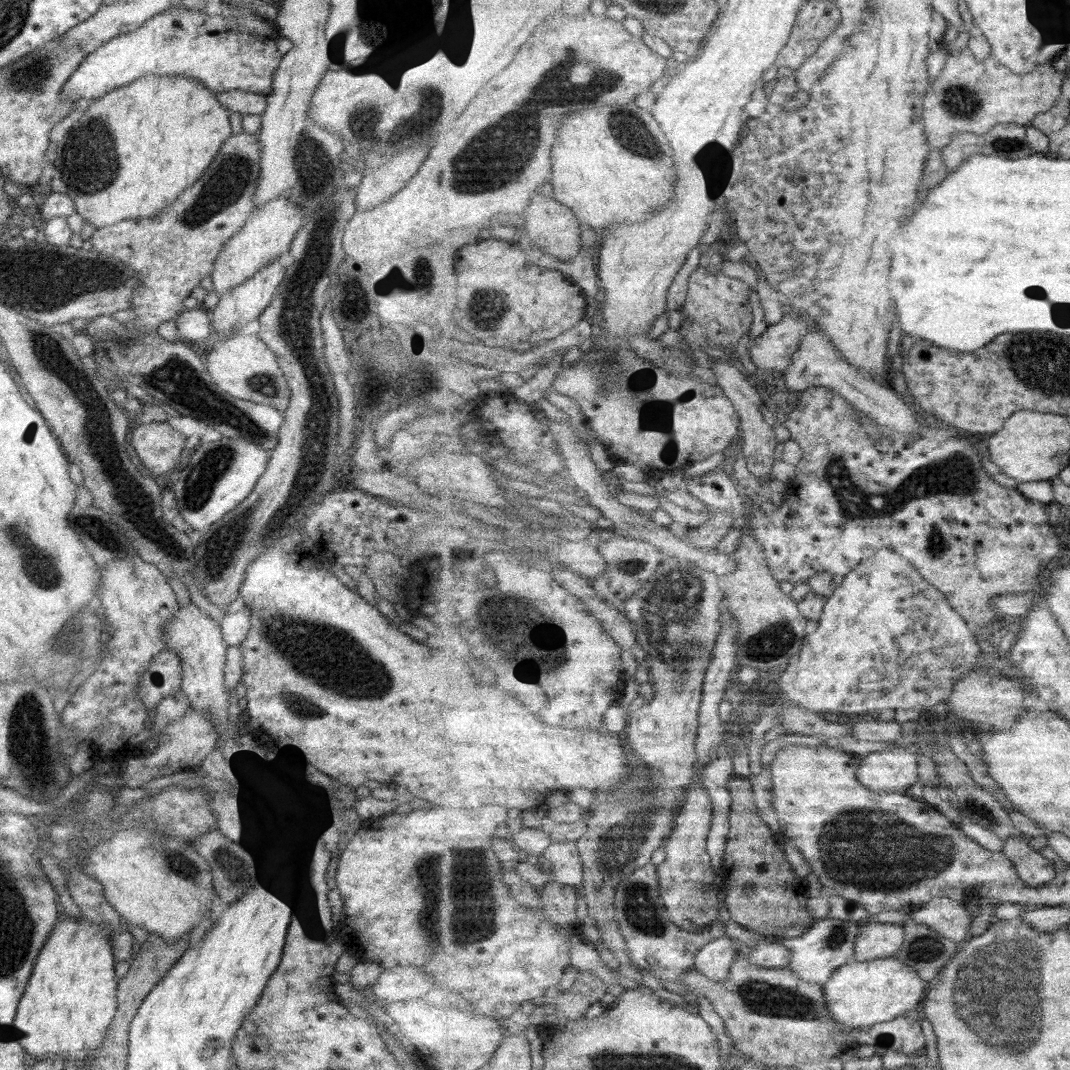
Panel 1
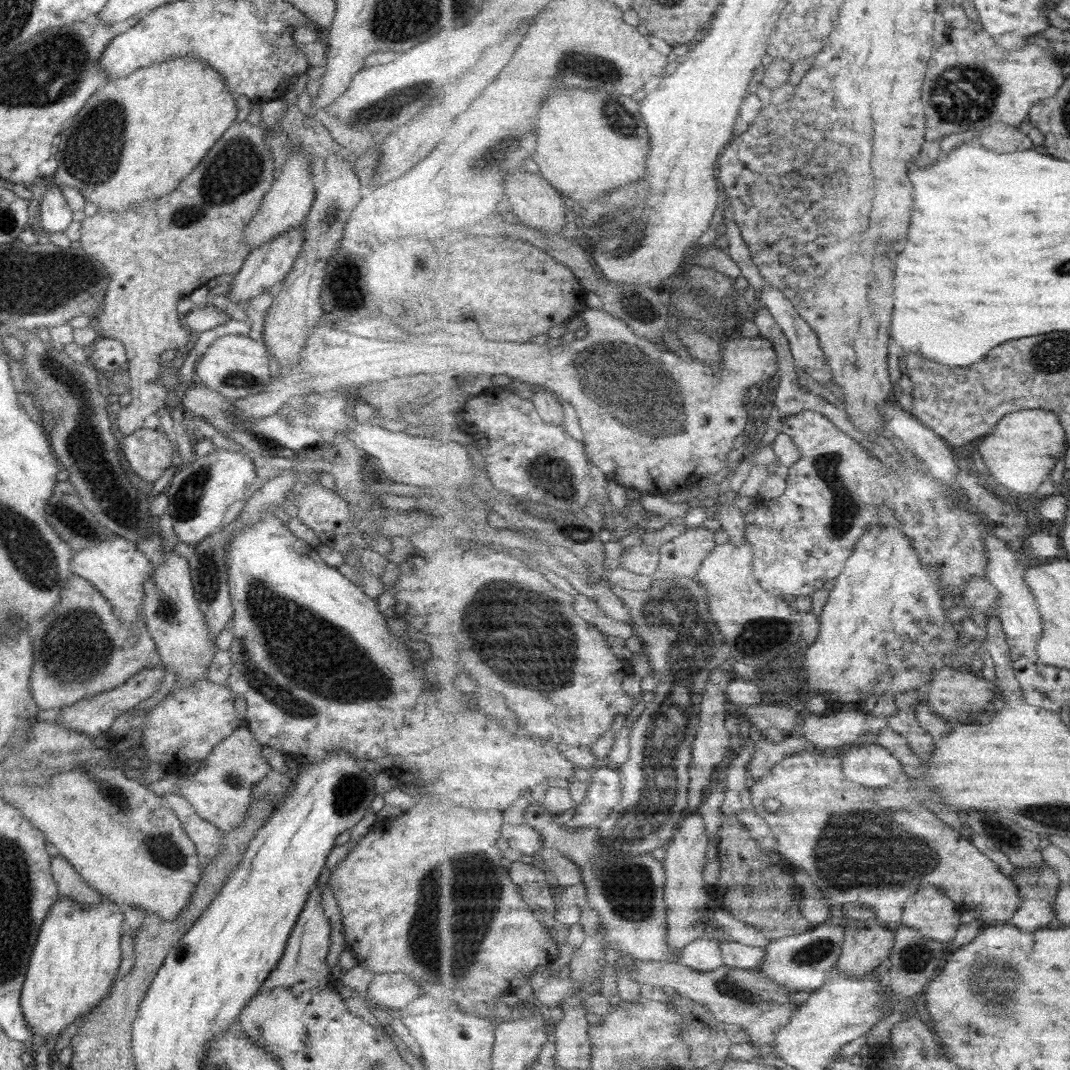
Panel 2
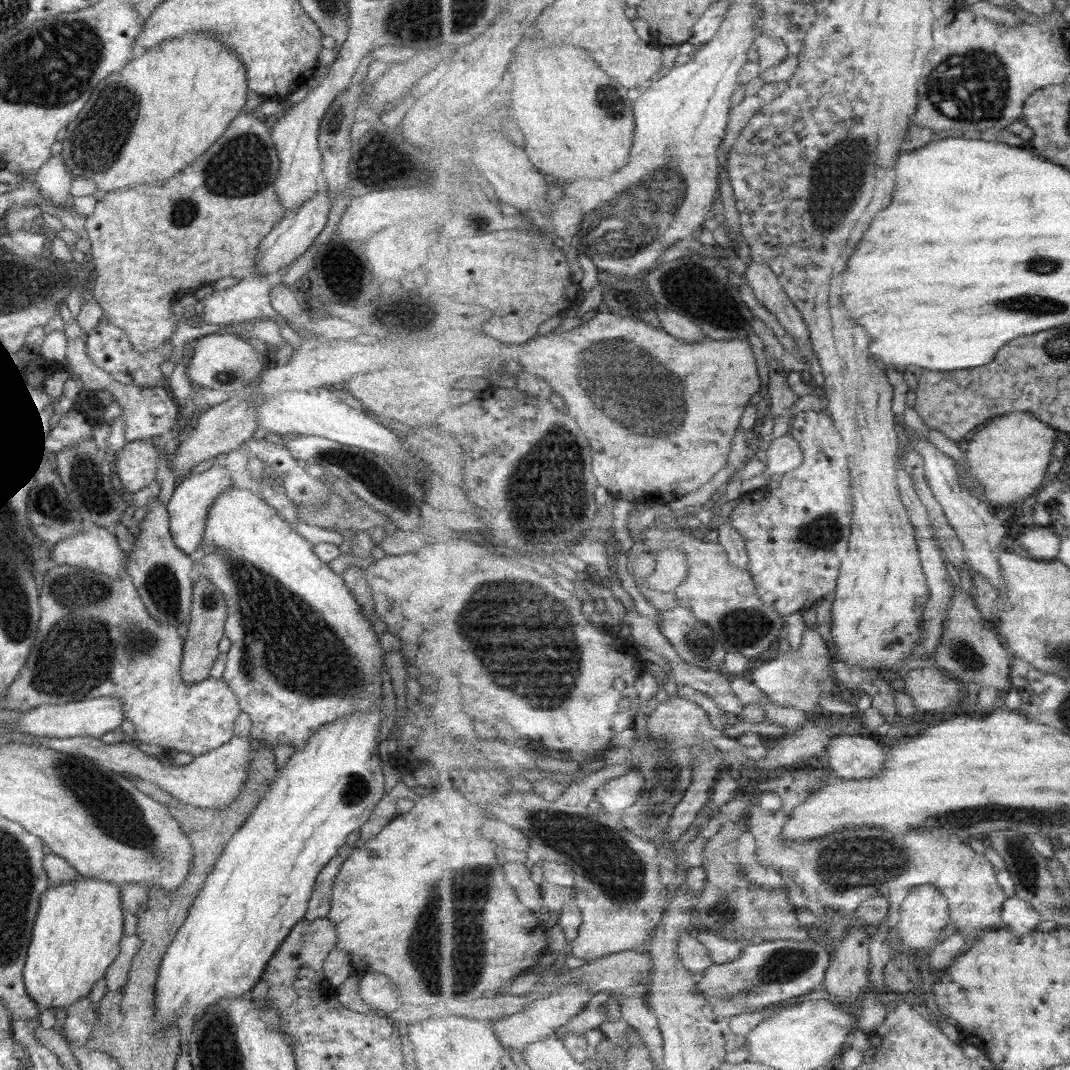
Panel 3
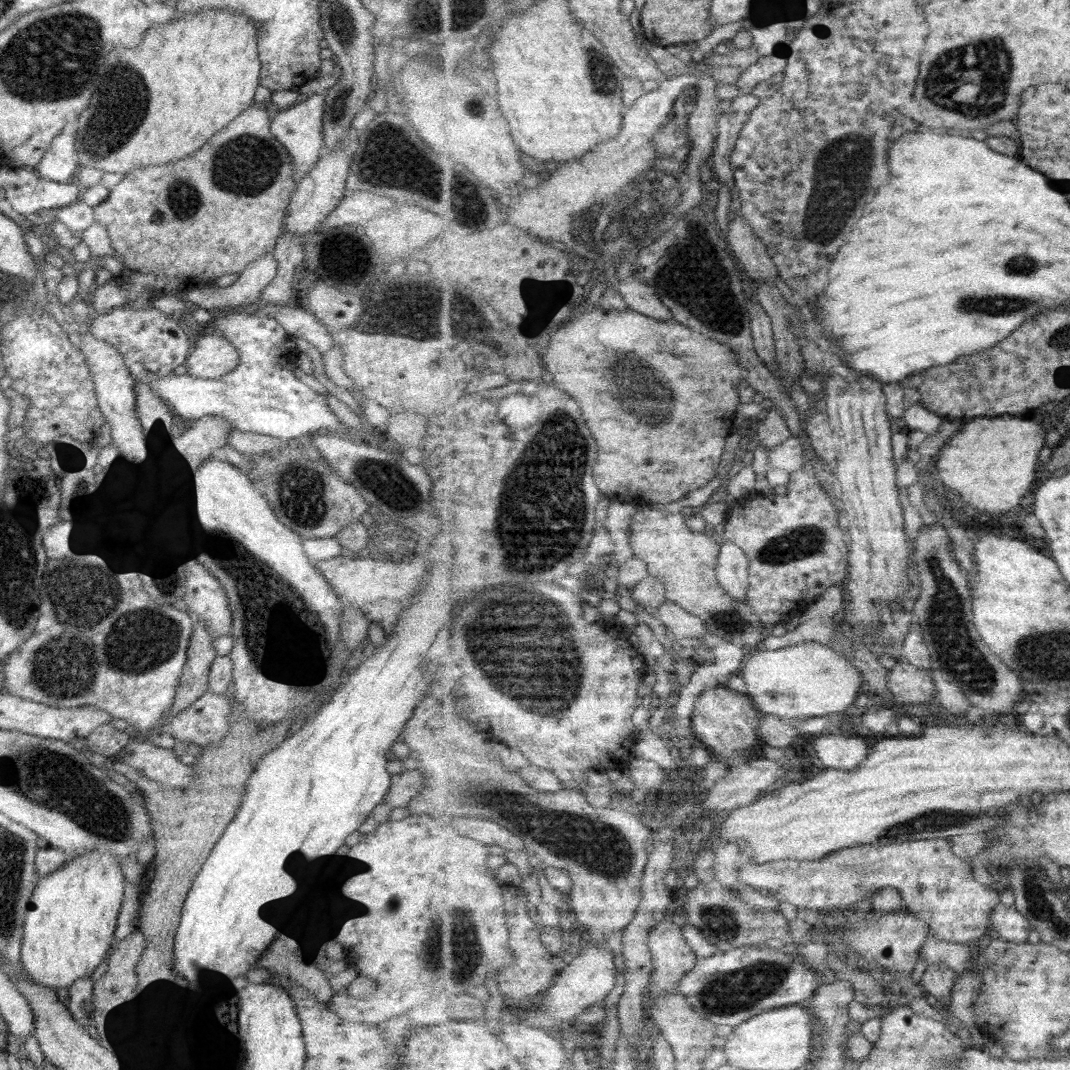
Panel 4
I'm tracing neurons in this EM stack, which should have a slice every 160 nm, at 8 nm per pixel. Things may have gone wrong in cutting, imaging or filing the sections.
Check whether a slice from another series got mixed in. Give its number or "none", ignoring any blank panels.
none

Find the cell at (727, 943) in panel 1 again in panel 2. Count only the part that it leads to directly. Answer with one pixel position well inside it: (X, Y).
(706, 954)

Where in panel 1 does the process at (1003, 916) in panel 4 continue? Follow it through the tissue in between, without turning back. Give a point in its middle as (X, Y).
(1047, 920)

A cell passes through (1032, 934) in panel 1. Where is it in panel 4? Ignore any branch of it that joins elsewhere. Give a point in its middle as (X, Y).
(1030, 994)

